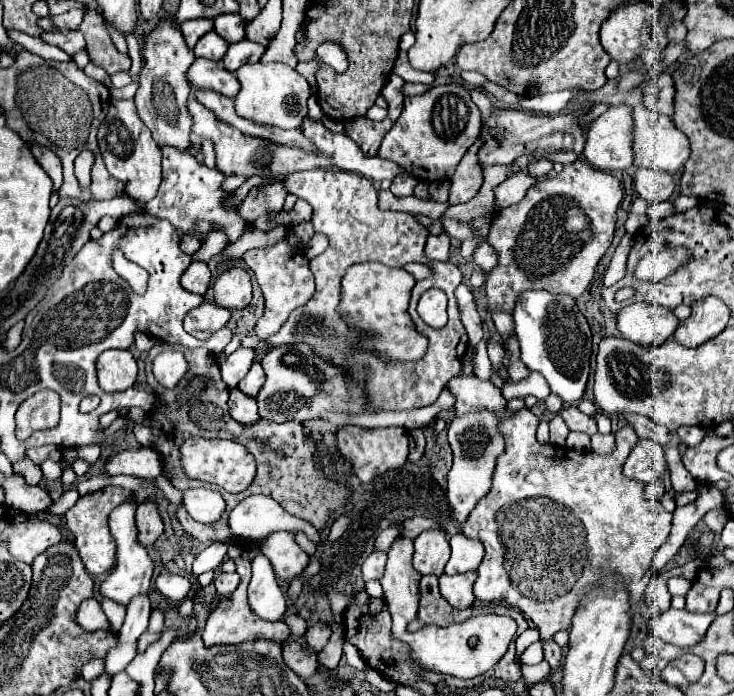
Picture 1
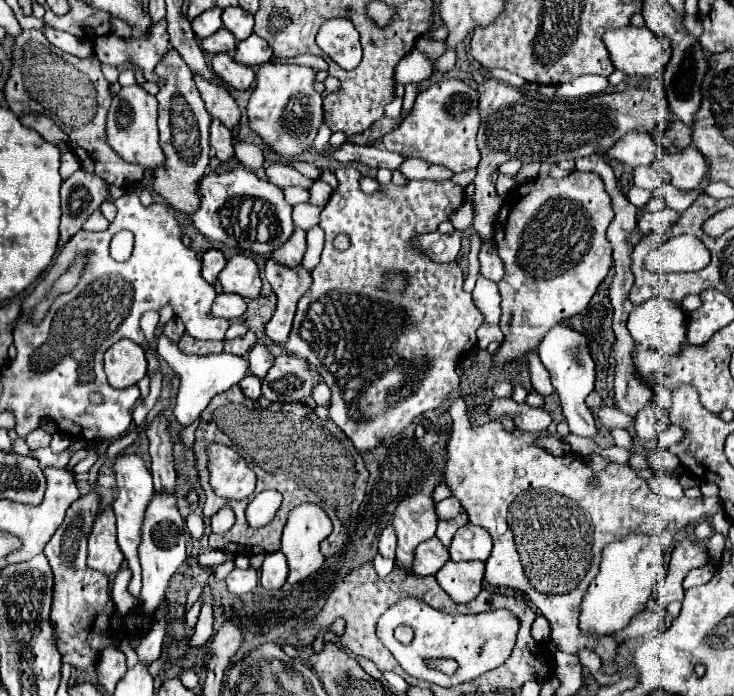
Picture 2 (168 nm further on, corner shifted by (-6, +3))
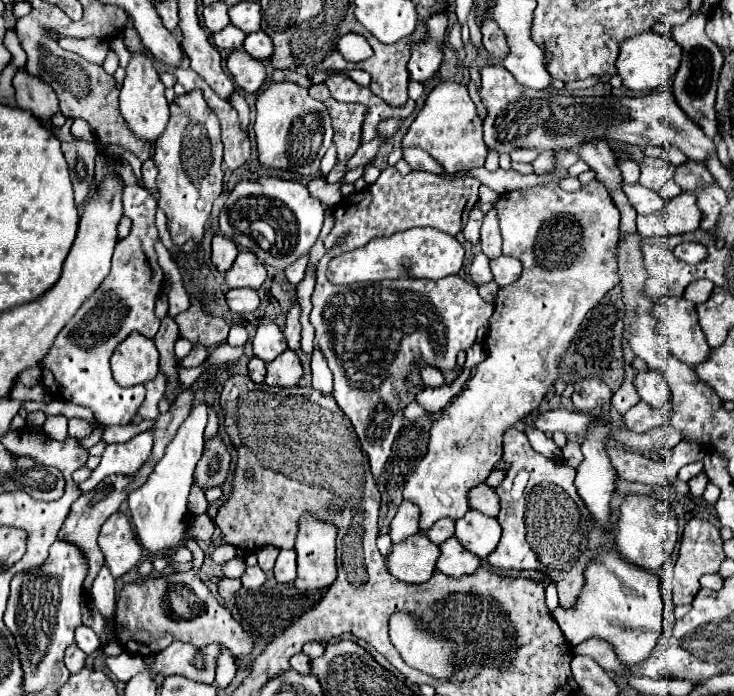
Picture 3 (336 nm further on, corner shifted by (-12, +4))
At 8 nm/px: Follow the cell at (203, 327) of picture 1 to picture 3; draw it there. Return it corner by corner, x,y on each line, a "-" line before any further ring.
230,289
226,293
226,303
234,313
250,313
260,305
260,297
256,289

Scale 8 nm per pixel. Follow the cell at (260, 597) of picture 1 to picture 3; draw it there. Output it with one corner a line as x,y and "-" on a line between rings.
282,549
276,567
274,567
274,577
278,583
290,583
296,579
296,551
294,549

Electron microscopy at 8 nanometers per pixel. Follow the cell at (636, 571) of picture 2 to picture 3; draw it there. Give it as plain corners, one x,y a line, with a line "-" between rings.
628,495
624,503
620,505
620,517
618,517
618,535
616,535
616,547
620,555
648,571
658,571
666,557
674,551
674,545
678,541
678,523
674,507
668,499
652,497
652,495

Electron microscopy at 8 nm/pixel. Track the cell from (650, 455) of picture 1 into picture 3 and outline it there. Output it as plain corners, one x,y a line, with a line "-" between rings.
656,369
638,371
634,377
634,387
636,387
640,399
646,401
648,405
656,407
656,409
666,405
670,399
668,383
664,383
662,371
656,371

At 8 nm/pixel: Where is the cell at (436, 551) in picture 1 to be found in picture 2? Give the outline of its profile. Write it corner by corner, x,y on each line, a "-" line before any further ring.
432,536
430,540
422,542
414,552
414,574
416,576
436,574
442,568
442,564
446,564
448,558
450,558
448,548
442,546
436,536

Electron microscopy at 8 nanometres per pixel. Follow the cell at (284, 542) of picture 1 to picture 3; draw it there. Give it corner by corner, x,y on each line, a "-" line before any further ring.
310,515
300,519
300,531
296,537
298,577
294,579
298,589
324,589
336,579
334,539
336,527
332,523
316,521

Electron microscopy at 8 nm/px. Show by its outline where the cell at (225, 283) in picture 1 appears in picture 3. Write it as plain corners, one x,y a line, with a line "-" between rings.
242,251
242,253
238,253
232,269
226,271
224,279
226,279
226,285
232,289
234,287
258,289
266,279
266,269
258,261
256,255
252,255
250,251

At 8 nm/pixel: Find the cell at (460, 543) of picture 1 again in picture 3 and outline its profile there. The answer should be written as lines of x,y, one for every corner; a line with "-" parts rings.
468,511
462,519
456,521
458,541
480,559
486,559
500,541
500,523
496,517
488,517
480,511

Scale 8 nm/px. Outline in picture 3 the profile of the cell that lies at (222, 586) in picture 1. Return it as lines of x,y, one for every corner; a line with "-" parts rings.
258,565
248,567
246,573
242,575
242,585
244,585
246,589
258,589
264,581
266,581
266,573
264,573

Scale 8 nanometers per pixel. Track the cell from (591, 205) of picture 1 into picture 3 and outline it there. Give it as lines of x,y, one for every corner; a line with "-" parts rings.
592,181
590,185
584,185
580,191
576,193
566,193
564,189
560,189
560,185
552,183
552,185
542,185
542,187
532,187
532,189
522,189
522,191
512,191
512,193
506,193
502,195
498,201
496,201
496,211
498,211
498,223
500,223
500,231
502,231
502,239
504,239
504,245
502,245
502,251
504,255
510,255
510,257
516,257
518,261
522,261
524,265
524,271
522,271
522,277
512,283
512,285
506,285
506,287
500,287
498,291
498,297
494,301
494,315
490,319
490,325
488,325
488,337
484,341
486,345
486,359
476,367
476,371
472,373
468,385
466,385
466,391
460,391
450,403
448,407
444,407
440,411
440,415
436,417
436,421
432,423
432,429
430,429
430,441
428,441
428,451
424,455
424,459
420,461
418,469
410,475
408,483
404,485
404,497
414,501
422,515
420,515
420,531
428,531
428,527
432,527
438,519
442,517
450,517
450,519
460,519
462,515
466,515
470,511
468,507
468,491
480,483
486,481
486,477
492,473
492,469
500,463
502,459
502,435
504,431
508,431
510,427
514,427
518,421
524,421
534,409
540,407
542,399
548,395
548,391
552,389
554,381
558,379
558,373
560,373
560,361
564,359
568,347
570,347
570,341
574,339
574,335
578,333
580,329
580,323
584,319
584,315
614,287
620,283
618,279
618,263
616,263
616,245
618,245
618,239
620,239
620,211
616,209
616,205
612,203
608,191
602,187
600,181

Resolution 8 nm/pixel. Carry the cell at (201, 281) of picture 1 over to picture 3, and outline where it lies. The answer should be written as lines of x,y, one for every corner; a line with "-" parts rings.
216,235
212,239
212,263
220,273
226,273
232,267
236,255
238,249
236,243
232,243
232,239
226,239
222,235

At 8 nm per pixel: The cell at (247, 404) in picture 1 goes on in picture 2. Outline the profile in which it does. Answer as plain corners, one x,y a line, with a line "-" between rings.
248,374
248,376
240,382
240,388
242,388
244,396
246,396
246,398
250,398
250,400
258,400
258,398
262,396
260,380
258,380
256,376
252,376
252,374

